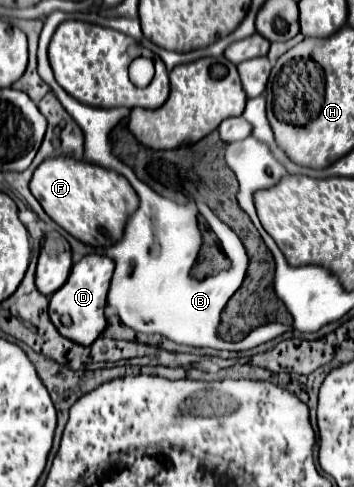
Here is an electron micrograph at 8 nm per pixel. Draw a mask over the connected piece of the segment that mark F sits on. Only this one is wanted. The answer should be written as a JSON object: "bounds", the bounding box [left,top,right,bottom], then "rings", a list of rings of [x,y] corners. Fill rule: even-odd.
{"bounds":[29,157,137,247],"rings":[[[73,157],[45,159],[35,169],[29,189],[59,227],[93,247],[107,247],[109,243],[115,243],[121,237],[125,219],[129,219],[129,215],[137,209],[137,193],[121,173],[89,161],[77,161]]]}

